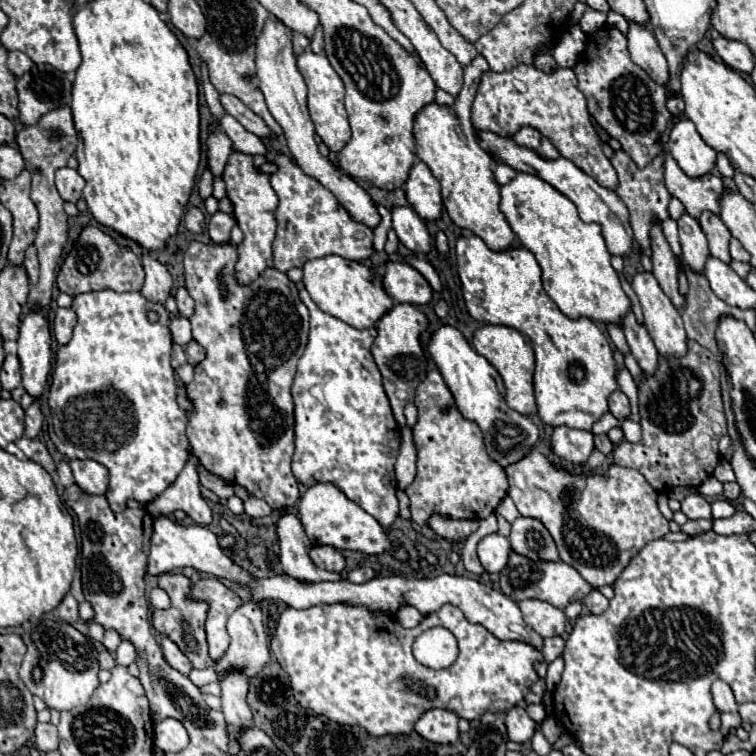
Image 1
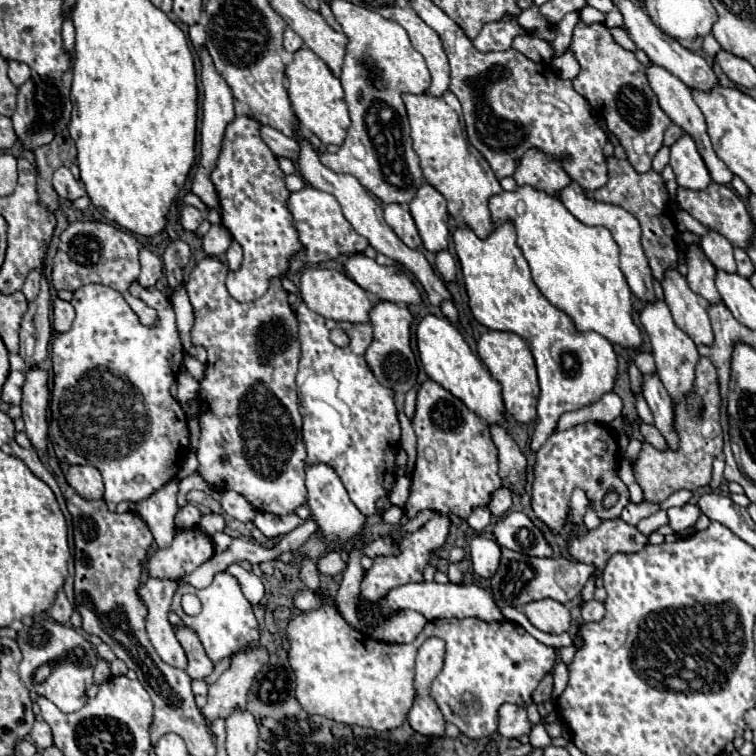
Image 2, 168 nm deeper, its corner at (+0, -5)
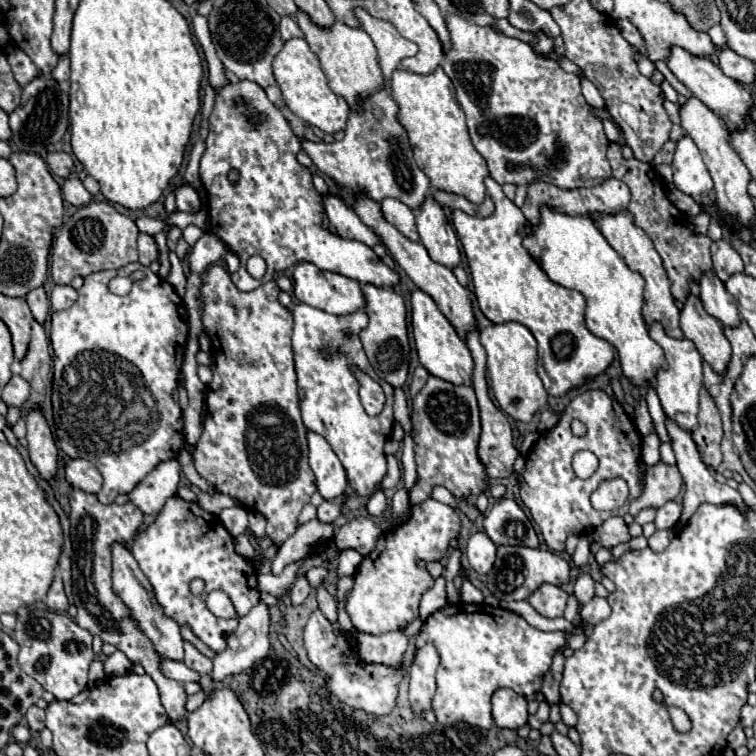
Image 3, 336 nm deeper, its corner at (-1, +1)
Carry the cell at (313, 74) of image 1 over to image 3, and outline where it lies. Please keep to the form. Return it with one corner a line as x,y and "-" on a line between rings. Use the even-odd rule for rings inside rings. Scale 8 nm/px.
304,39
286,41
282,51
276,55
276,61
272,63
272,67
274,67
274,77
278,81
282,97
296,117
306,121
308,125
322,129
324,133
338,133
346,129
350,107
344,97
330,91
328,79
320,67
320,61

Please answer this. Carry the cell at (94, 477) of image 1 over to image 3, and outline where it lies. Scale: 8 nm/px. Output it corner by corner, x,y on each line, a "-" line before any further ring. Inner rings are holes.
72,459
66,465
66,481
72,487
78,487
86,493
98,493
102,489
102,475
100,471
84,459

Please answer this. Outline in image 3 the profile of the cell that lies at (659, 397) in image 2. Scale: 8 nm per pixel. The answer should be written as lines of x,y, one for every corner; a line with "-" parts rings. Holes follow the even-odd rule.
666,417
666,431
668,431
668,435
670,435
672,449
674,449
674,453
676,453
676,463
678,463
678,469
680,469
682,477
684,477
684,487
686,487
686,491
684,491
684,501
682,501
684,513
682,513
682,517
680,517
680,521
678,521
678,525
676,525
676,529
680,529
680,527
692,517
692,513
694,513
702,503
734,505
738,511
746,513
748,507
746,507
746,503
742,501
740,493
738,493
736,489
728,487
726,483
718,483
718,481
710,475
710,471
706,469
706,465
700,461
700,453
698,453
698,449
696,449
696,445
694,445
690,433
684,431
680,425
676,425
676,421
672,421
670,417

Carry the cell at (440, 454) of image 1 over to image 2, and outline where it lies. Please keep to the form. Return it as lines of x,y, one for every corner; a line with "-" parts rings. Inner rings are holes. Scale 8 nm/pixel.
425,381
417,393
417,411
413,415
417,435
417,463
411,477
411,495
403,513
411,519
421,509
469,517
475,507
489,503
491,493
501,487
497,475
497,451
489,427
467,405
435,381

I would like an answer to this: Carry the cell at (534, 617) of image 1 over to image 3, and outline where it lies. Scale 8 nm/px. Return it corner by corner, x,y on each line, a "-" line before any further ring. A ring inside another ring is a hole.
540,585
540,589
536,589
530,597
528,603
544,617
562,617
564,609
566,609
566,599
568,595
556,587
556,585

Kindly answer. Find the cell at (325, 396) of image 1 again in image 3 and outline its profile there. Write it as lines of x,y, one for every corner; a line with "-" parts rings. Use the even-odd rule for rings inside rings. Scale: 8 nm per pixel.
298,303
292,311
294,315
294,335
292,335
292,349
294,349
294,365
298,375
298,395
300,395
300,411
302,421
308,431
322,435
338,459
342,461
348,485
362,497
370,497
382,477
386,475
386,455
384,443
392,437
392,403
394,403
394,389
376,375
372,365
366,359
358,333
366,329
368,315
364,311
356,311
344,317
330,315
306,303
-
344,331
352,331
352,335
344,335
-
358,367
366,375
374,377
376,383
382,385
386,393
386,405
380,415
370,417
358,397
358,379
352,371

